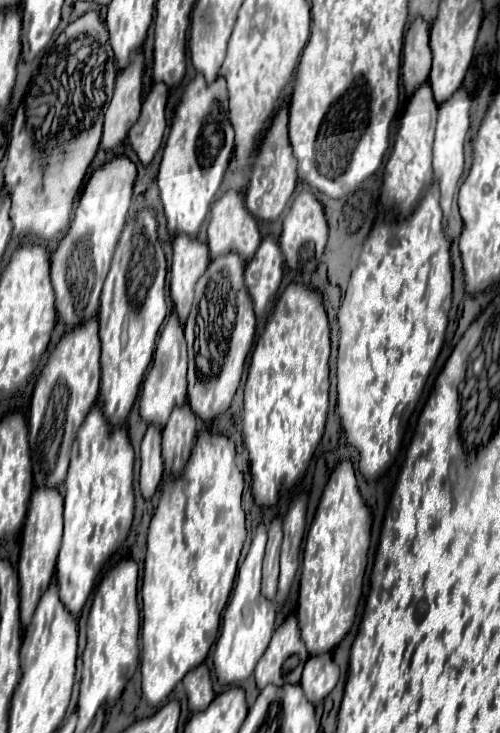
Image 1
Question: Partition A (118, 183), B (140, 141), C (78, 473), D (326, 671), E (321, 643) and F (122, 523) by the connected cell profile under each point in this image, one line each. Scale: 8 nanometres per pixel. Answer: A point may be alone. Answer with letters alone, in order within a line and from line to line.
A
B
C F
D
E

